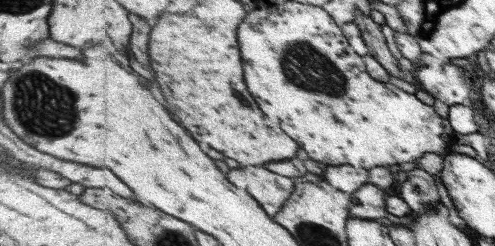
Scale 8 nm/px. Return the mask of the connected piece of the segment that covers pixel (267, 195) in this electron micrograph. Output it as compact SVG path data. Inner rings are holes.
M260 166L236 168L228 174L228 178L238 188L248 188L247 191L260 201L260 204L273 218L283 210L284 204L287 204L296 188L292 178L280 176Z

